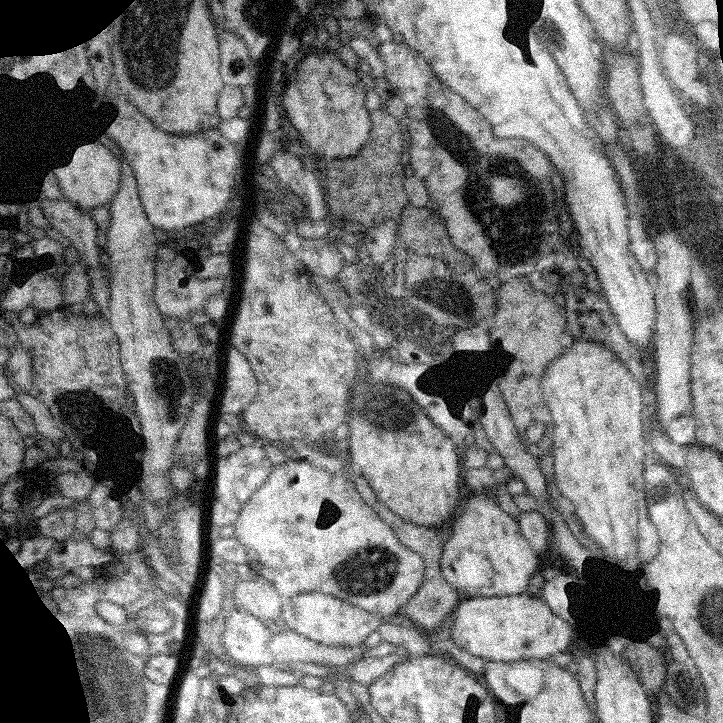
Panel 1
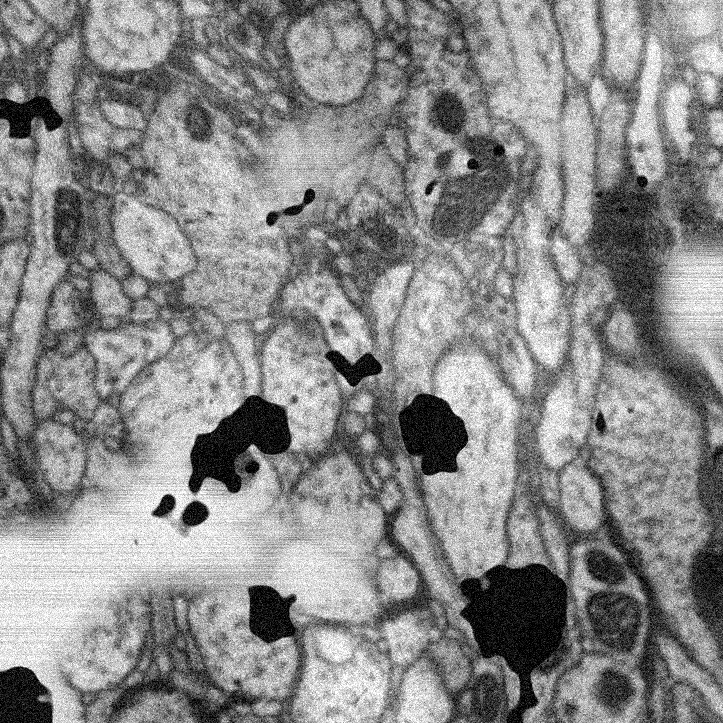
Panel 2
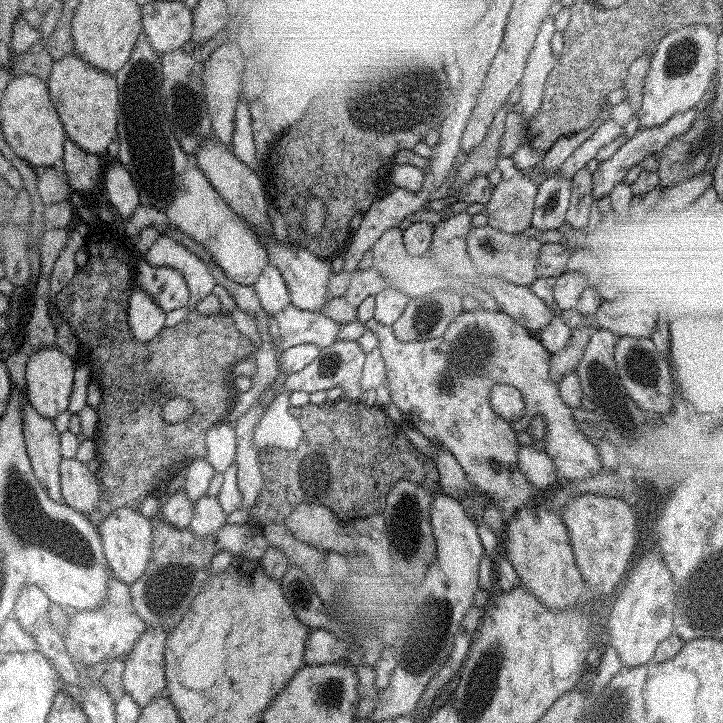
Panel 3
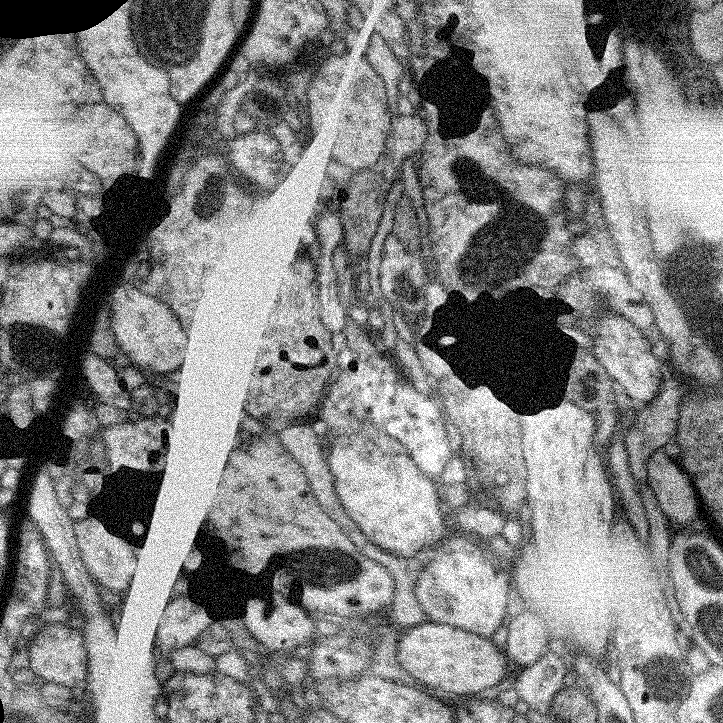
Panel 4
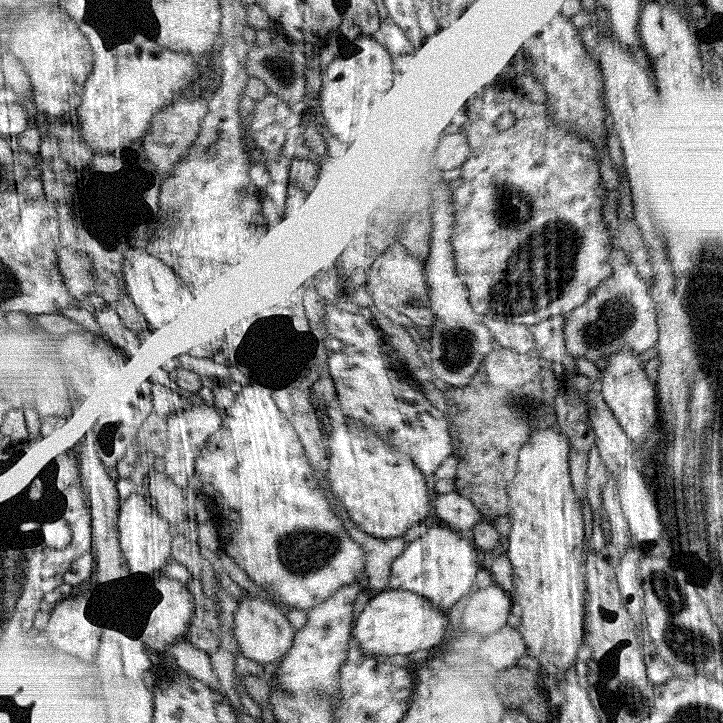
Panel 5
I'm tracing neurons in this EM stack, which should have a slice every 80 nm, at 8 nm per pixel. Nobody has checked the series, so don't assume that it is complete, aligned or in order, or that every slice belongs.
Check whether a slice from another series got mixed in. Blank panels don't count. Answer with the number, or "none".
3

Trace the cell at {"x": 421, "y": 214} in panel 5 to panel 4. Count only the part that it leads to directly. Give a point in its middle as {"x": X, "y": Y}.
{"x": 406, "y": 225}

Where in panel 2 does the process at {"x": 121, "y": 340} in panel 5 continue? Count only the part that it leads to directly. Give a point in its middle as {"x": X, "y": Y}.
{"x": 108, "y": 294}

